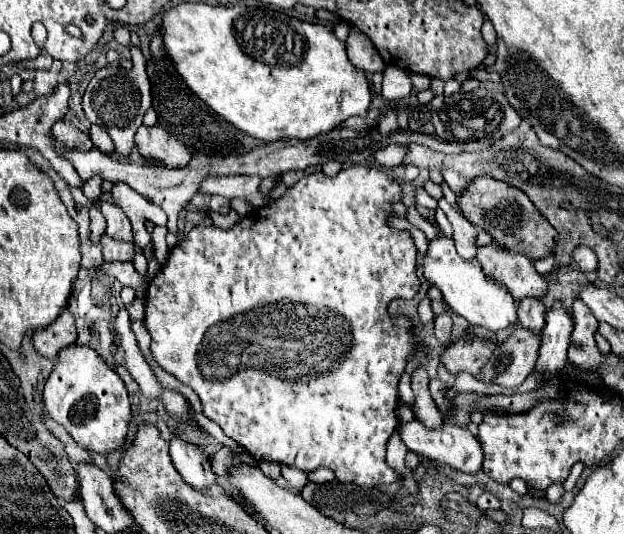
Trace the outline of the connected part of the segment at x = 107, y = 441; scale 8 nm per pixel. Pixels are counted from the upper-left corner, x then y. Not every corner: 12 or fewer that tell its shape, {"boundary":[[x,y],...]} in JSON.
{"boundary":[[61,348],[49,416],[107,454],[131,420],[127,388],[93,348]]}

